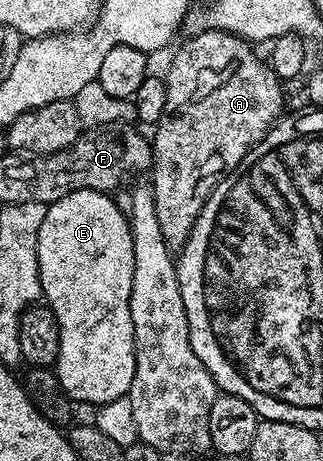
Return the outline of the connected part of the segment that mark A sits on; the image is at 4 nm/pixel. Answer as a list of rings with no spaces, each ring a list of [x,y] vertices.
[[[269,63],[245,65],[221,93],[213,93],[213,97],[201,101],[189,117],[181,117],[177,125],[169,125],[169,133],[165,133],[165,129],[155,129],[151,139],[151,188],[155,215],[170,250],[179,251],[184,247],[197,217],[217,186],[277,124],[285,105],[281,86],[282,79]]]

